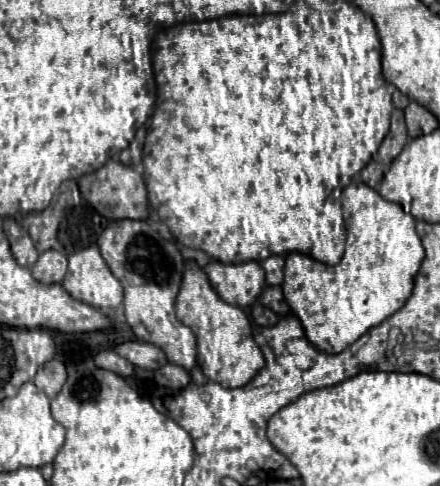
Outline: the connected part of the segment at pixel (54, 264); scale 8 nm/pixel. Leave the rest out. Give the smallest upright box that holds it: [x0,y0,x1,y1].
[31,250,67,284]

